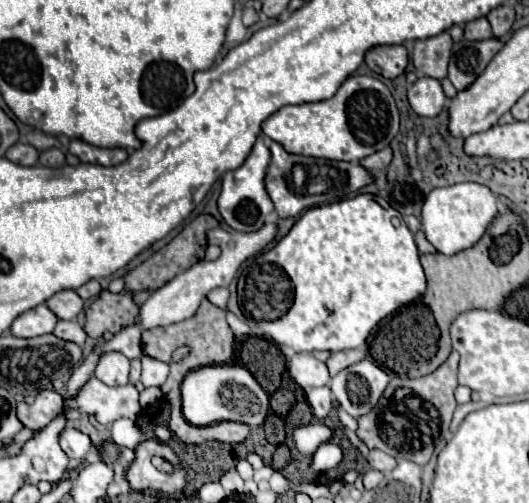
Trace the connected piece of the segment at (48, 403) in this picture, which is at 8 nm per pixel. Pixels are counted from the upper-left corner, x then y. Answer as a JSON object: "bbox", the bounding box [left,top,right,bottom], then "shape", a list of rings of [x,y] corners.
{"bbox":[17,390,65,432],"shape":[[[41,390],[33,404],[27,402],[17,404],[17,418],[25,428],[37,432],[45,428],[45,424],[49,424],[49,420],[63,408],[63,404],[65,400],[61,394],[53,390]]]}

